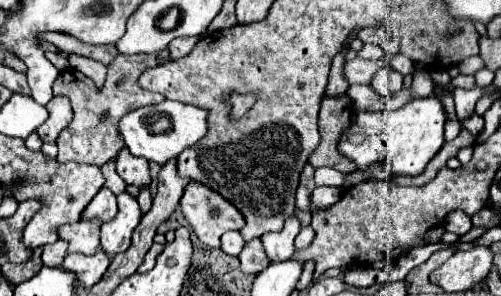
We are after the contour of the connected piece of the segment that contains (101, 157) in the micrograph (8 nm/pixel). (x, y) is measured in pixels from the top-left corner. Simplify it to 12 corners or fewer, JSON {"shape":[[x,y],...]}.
{"shape":[[117,55],[101,89],[65,69],[53,91],[75,117],[57,161],[99,167],[123,147],[119,119],[163,101],[137,85],[157,55]]}

